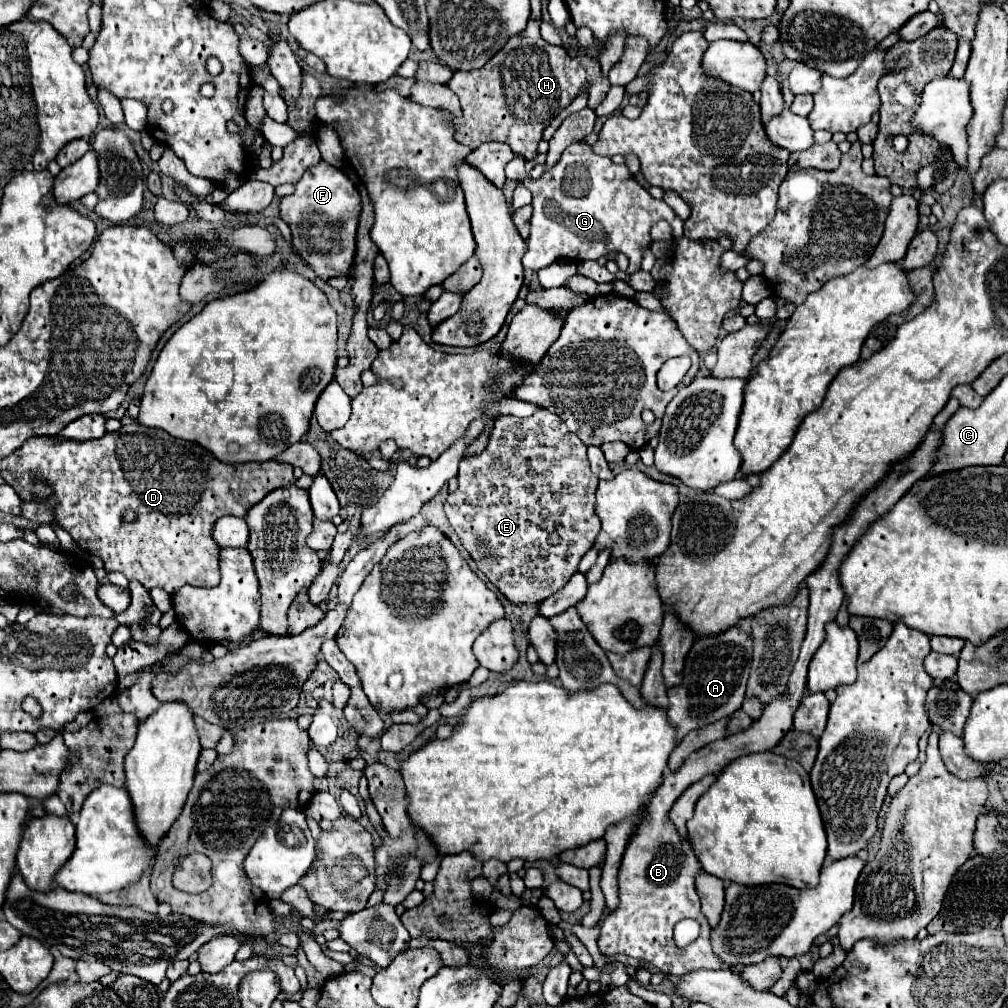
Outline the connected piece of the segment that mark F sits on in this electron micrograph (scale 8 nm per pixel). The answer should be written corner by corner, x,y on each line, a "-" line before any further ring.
327,162
311,166
311,170
307,170
303,178
295,184
295,192
291,196
285,196
285,202
281,204
281,218
283,222
289,224
293,232
293,246
297,254
323,280
339,274
345,276
351,274
359,212
361,212
359,192
341,170

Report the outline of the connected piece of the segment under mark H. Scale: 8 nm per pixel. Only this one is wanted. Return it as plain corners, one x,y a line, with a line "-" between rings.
529,20
529,26
521,34
511,36
507,40
507,44
483,68
471,70
471,72
459,70
453,74
453,78
447,86
459,96
461,106
463,106
463,114
461,117
449,114
449,119
452,119
457,126
455,136
459,138
461,144
465,144
469,148
477,148
479,144
485,144
491,140
505,142
511,146
511,150
515,154
523,154
527,160
535,160
543,130
551,124
551,120
561,110
565,110
571,104
571,100
579,94
584,84
589,84
587,105
589,108
595,110
604,100
611,87
607,77
601,74
600,63
591,56
571,58
563,46
547,44
539,34
539,24
541,24
541,20

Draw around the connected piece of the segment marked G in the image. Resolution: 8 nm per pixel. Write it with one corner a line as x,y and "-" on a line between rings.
579,140
567,146
559,158
559,162
549,168
541,178
525,178
523,184
533,194
533,216
531,216
531,236
527,240
527,252
523,256
523,266
529,270
541,270
551,266
557,260
597,260
609,252
623,252
631,260
631,272
641,270
643,252
651,246
651,226
657,220
667,220
673,226
673,234
677,238
683,236
683,220
675,216
675,212
663,202
655,200
629,172
627,166
615,164
609,156
597,154
587,142

